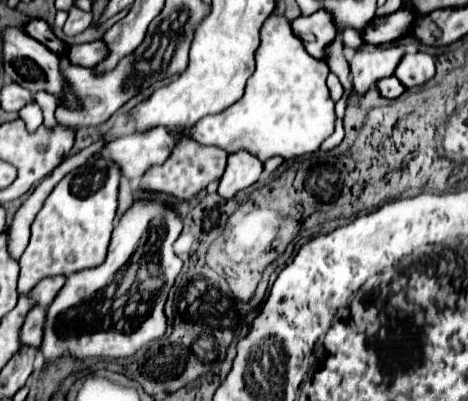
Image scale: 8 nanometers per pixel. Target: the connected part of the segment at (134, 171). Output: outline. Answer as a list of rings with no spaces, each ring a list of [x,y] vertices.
[[[151,127],[147,131],[133,131],[107,143],[111,159],[119,163],[127,179],[141,179],[147,167],[161,165],[171,155],[177,143],[177,131],[169,127]]]

